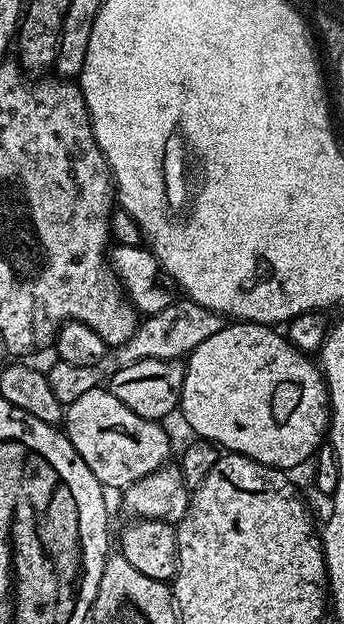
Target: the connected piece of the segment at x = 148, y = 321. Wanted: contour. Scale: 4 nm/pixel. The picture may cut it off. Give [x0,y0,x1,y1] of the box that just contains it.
[47,297,227,405]

